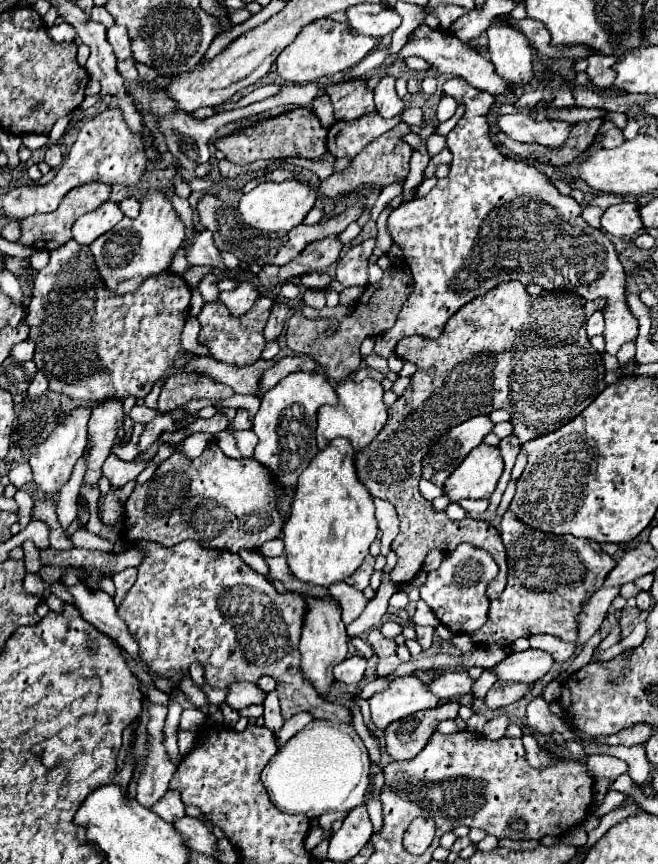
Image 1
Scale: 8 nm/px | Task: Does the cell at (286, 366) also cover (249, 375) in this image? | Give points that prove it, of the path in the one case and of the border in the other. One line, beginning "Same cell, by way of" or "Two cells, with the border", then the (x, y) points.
Two cells, with the border (263, 393), (261, 393), (261, 390), (259, 389), (261, 379), (269, 369), (272, 369), (272, 366), (274, 366), (275, 363)

